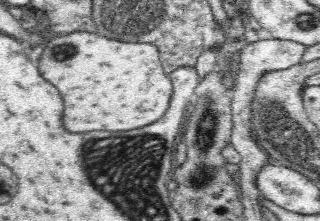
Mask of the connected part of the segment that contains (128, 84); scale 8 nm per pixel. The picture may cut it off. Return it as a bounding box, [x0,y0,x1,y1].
[38,32,172,132]

